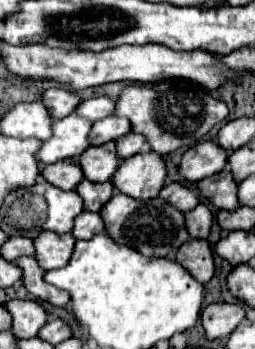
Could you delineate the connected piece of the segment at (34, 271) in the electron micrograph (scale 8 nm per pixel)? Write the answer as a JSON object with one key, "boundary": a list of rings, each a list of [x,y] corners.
{"boundary":[[[20,257],[18,261],[18,267],[22,269],[22,285],[26,287],[28,293],[32,293],[36,299],[40,301],[48,301],[56,307],[64,307],[70,303],[70,297],[68,293],[64,293],[62,289],[54,287],[54,285],[48,285],[44,281],[44,271],[42,267],[36,263],[34,257]]]}

